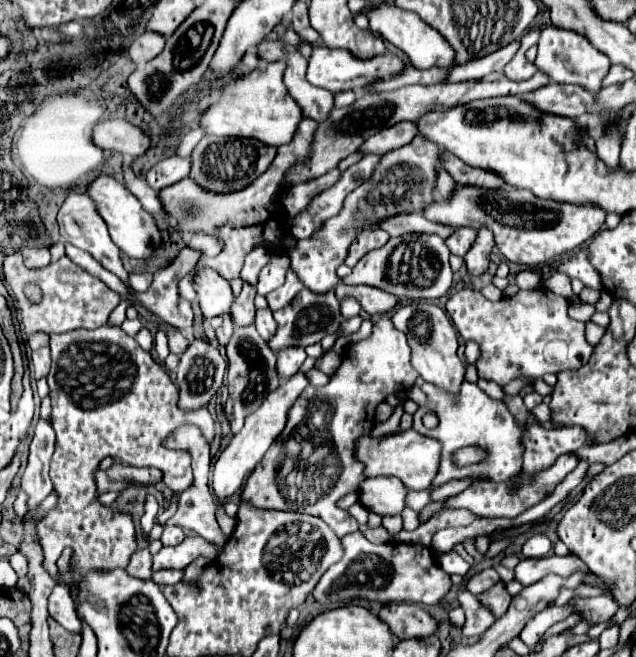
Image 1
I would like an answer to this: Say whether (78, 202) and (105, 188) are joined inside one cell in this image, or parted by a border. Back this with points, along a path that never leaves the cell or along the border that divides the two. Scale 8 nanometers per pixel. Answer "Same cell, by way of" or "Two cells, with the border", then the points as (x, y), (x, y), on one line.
Two cells, with the border (86, 192), (90, 193), (99, 215), (104, 217), (104, 220), (107, 222), (109, 235), (115, 242), (115, 245), (119, 246), (124, 257)

